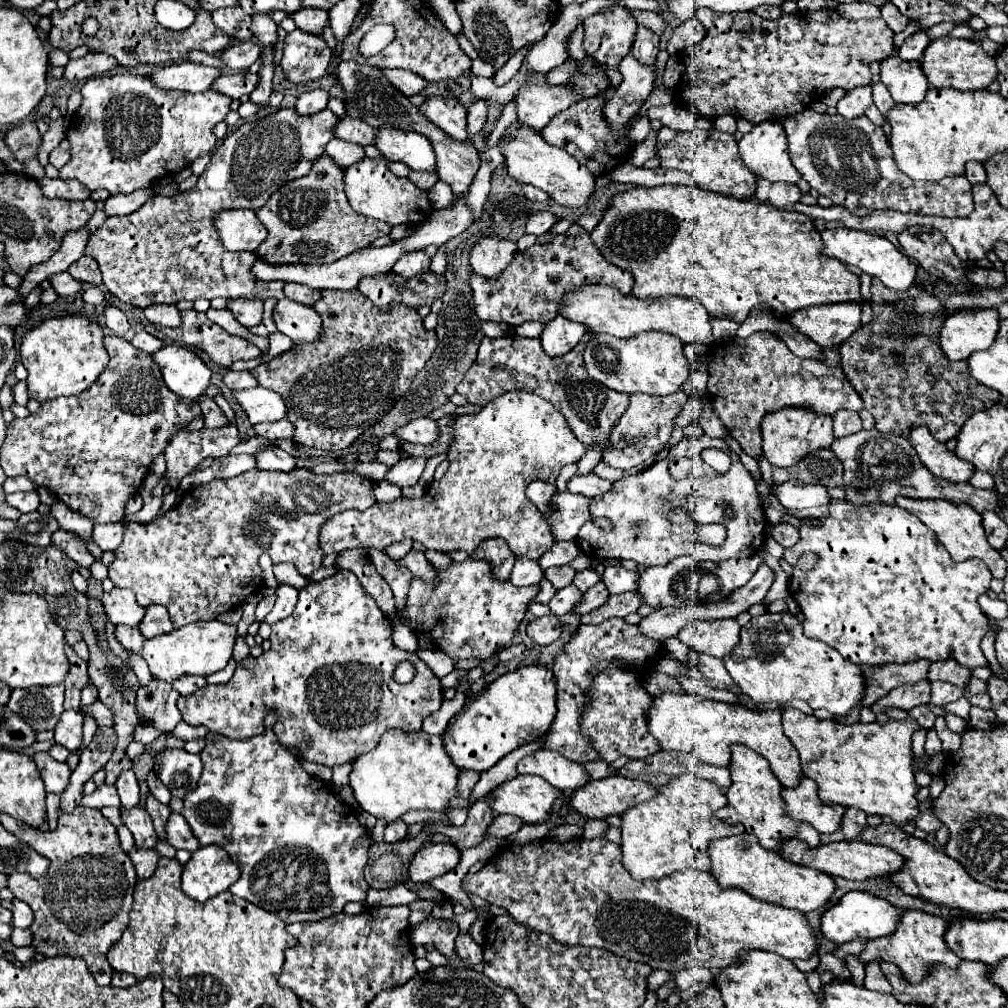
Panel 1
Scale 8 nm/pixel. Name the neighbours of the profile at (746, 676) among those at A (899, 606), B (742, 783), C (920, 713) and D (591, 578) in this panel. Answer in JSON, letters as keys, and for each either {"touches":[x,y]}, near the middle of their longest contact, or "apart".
{"A":{"touches":[829,646]},"B":"apart","C":"apart","D":"apart"}

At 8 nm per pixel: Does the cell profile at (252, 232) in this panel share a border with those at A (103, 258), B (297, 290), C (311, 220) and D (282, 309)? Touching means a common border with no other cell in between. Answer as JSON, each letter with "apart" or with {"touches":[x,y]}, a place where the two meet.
{"A":{"touches":[219,235]},"B":"apart","C":{"touches":[264,227]},"D":"apart"}

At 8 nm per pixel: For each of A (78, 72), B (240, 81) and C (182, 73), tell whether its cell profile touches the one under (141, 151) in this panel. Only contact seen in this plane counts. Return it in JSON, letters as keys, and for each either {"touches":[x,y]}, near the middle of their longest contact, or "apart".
{"A":{"touches":[93,77]},"B":{"touches":[222,94]},"C":{"touches":[174,90]}}

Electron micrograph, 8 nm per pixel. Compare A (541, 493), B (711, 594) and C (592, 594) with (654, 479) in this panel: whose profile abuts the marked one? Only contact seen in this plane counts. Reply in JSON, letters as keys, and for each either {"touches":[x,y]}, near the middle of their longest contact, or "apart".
{"A":"apart","B":{"touches":[699,560]},"C":"apart"}

